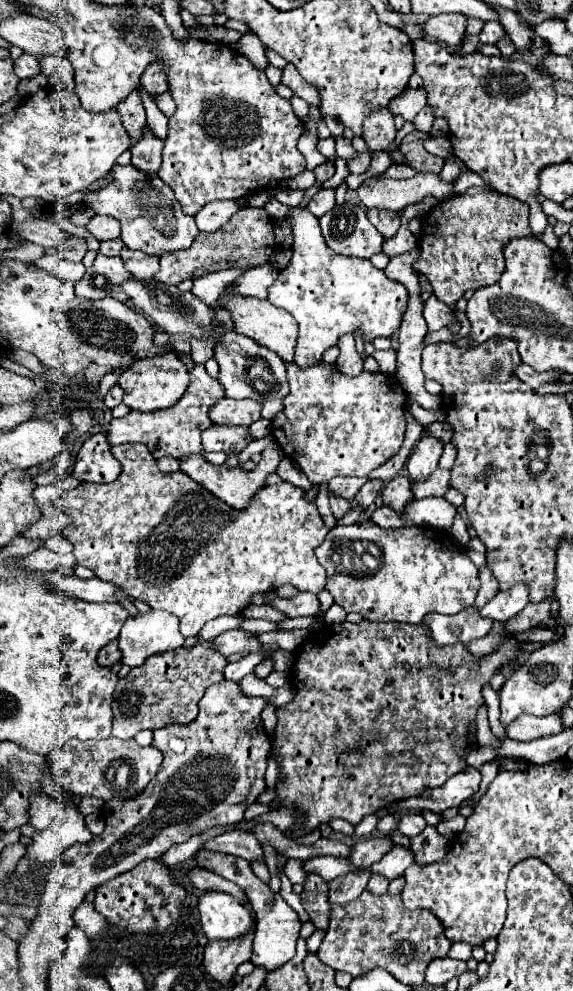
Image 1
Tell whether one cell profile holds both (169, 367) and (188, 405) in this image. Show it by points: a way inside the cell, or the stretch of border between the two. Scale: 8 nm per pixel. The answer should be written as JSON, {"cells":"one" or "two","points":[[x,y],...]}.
{"cells":"two","points":[[131,410],[139,412],[164,410],[174,406],[184,396],[189,385],[189,369],[182,362],[179,355]]}

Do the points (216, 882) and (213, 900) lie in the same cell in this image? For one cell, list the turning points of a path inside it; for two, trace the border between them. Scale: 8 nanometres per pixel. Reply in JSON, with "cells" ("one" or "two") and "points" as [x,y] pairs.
{"cells":"two","points":[[202,892],[209,890],[225,891],[231,893],[234,897],[236,897],[238,901],[241,901],[243,904]]}

